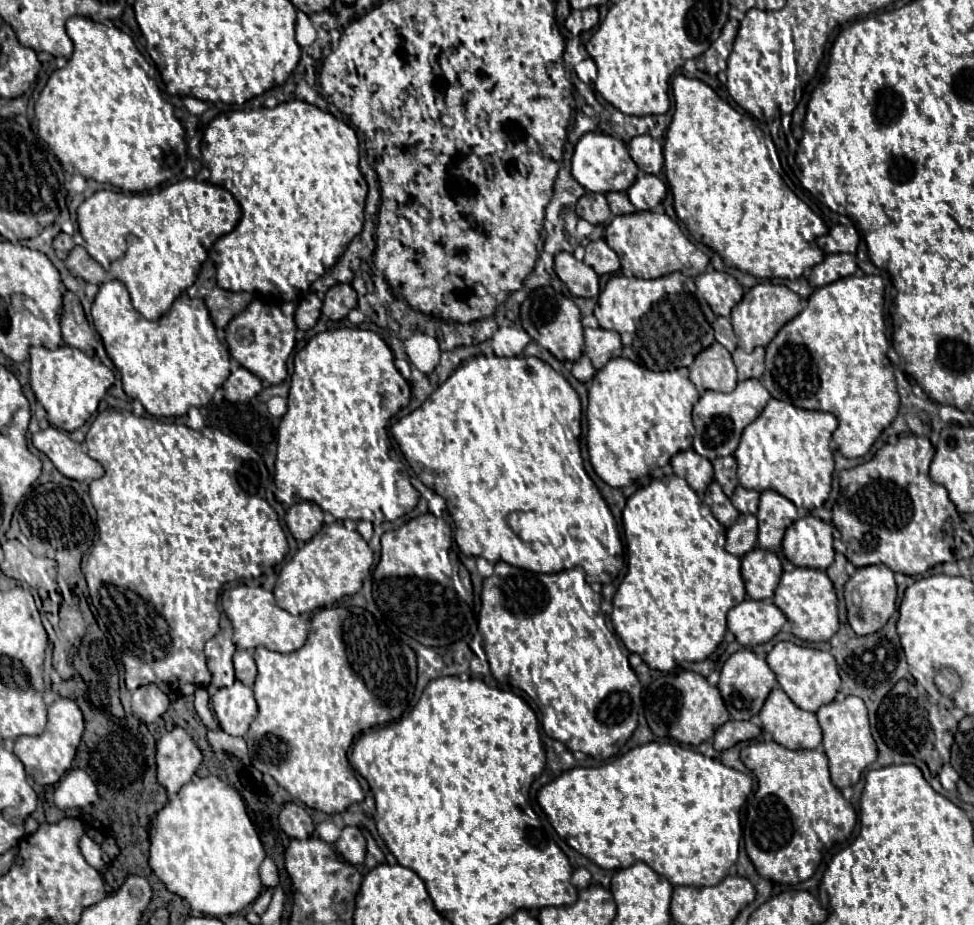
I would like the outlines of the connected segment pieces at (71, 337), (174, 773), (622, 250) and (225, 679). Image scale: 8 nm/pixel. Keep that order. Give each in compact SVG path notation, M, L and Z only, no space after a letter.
M67 291L63 295L63 313L61 313L61 333L63 333L63 341L69 347L75 347L83 353L87 353L89 357L95 355L95 333L89 327L89 321L83 313L83 307L77 299L77 295L73 295L71 291Z
M181 729L165 733L157 743L157 781L173 797L185 783L191 781L203 755L193 739Z
M637 211L631 215L617 215L605 227L605 241L619 256L621 271L626 277L657 279L673 271L697 277L701 271L705 271L709 263L709 257L699 251L699 248L683 235L681 227L665 213Z
M223 627L213 639L209 639L205 643L205 657L207 657L207 667L213 675L211 685L213 687L231 687L235 681L235 673L233 673L233 653L235 653L235 645L231 641L233 637L233 629L231 627Z

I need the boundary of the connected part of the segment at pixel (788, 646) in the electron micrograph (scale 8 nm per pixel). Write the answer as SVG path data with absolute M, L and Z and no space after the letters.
M777 643L769 655L767 663L771 671L777 675L779 685L787 693L787 697L801 709L815 713L821 705L831 703L839 691L841 679L837 673L837 663L831 653L813 649L813 647L799 647L795 643Z

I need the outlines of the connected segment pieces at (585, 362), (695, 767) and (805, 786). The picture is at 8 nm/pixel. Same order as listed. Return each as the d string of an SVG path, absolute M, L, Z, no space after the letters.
M583 355L579 361L573 363L571 373L573 373L573 377L577 377L581 383L587 383L589 379L593 379L593 375L595 375L595 367L593 367L591 361Z
M651 741L607 765L565 771L539 789L537 803L547 813L559 837L601 869L615 871L643 861L661 877L669 879L671 885L711 887L727 877L729 867L738 859L741 805L752 791L749 775L725 767L719 759L709 759L693 747L681 747L679 743Z
M761 741L761 743L745 745L741 749L741 761L757 777L757 791L747 803L745 823L743 823L743 841L751 863L755 865L761 877L775 883L797 885L809 879L823 859L823 849L847 841L857 821L851 803L843 799L841 791L831 783L827 755L821 749L791 751L775 741Z

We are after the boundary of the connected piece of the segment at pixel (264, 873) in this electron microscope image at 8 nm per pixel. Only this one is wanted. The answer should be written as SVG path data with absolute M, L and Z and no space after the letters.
M271 857L263 859L263 863L259 867L259 875L261 875L261 883L265 887L277 887L279 884L279 872Z

